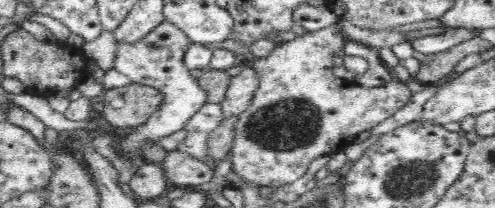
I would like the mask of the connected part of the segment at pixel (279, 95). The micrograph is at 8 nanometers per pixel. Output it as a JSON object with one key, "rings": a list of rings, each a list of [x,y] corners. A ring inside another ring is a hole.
{"rings":[[[337,24],[329,25],[326,28],[312,31],[311,33],[307,32],[303,35],[298,35],[295,39],[286,42],[280,42],[275,45],[275,48],[272,52],[262,58],[258,58],[257,61],[253,61],[251,65],[254,70],[254,74],[258,77],[258,86],[254,89],[252,99],[250,104],[237,116],[237,119],[233,124],[233,144],[231,144],[231,172],[235,173],[239,179],[243,179],[245,183],[253,183],[253,185],[258,185],[261,187],[271,187],[277,189],[279,187],[285,186],[287,184],[294,183],[303,175],[308,173],[309,167],[312,165],[312,162],[315,159],[321,158],[322,156],[333,154],[334,152],[343,151],[345,148],[348,148],[349,145],[354,144],[354,140],[359,133],[363,131],[369,131],[369,129],[375,127],[381,121],[385,121],[387,117],[395,115],[401,107],[407,107],[413,99],[413,91],[409,89],[407,83],[400,82],[399,79],[387,83],[383,87],[374,87],[374,88],[365,88],[359,86],[354,81],[347,81],[341,78],[337,78],[333,75],[334,67],[334,57],[341,53],[341,49],[344,46],[344,43],[348,40],[345,34],[339,29]]]}

